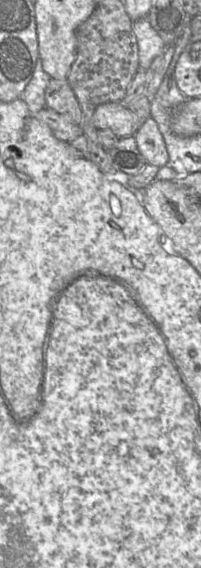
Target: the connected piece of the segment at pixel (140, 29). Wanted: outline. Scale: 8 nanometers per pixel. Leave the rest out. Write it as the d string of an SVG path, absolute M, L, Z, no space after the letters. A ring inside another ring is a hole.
M147 18L133 21L132 28L137 39L140 68L147 70L156 57L164 54L166 45Z

